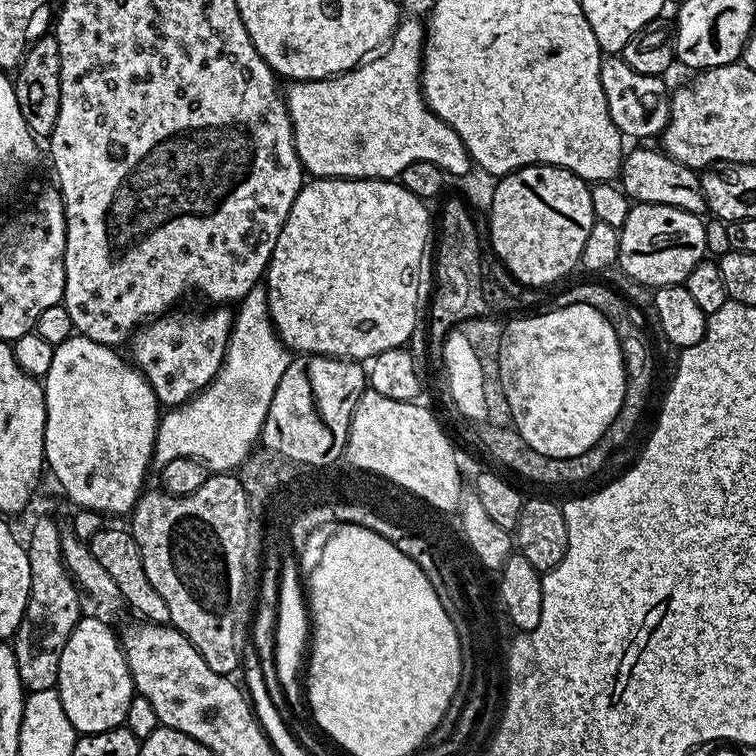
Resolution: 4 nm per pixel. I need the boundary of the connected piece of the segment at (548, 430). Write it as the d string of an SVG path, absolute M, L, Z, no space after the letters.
M586 303L559 307L537 316L520 314L504 324L500 377L518 435L538 454L574 458L606 434L624 401L628 378L616 332L600 311Z

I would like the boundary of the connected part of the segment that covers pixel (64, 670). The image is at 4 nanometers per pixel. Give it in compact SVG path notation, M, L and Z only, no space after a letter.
M85 615L76 623L66 646L60 655L56 688L60 693L62 710L66 710L66 718L75 726L77 733L91 734L105 732L111 728L119 728L124 724L126 710L130 710L130 702L134 695L132 675L128 669L128 660L124 657L121 641L112 633L112 628L104 620L96 616Z

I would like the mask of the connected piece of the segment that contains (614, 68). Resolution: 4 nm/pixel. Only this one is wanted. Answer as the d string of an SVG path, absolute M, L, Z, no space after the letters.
M612 54L601 59L600 77L602 94L606 94L606 106L614 126L618 126L621 137L633 136L636 142L644 142L647 136L659 137L668 124L670 114L670 88L659 76L638 74L619 55Z

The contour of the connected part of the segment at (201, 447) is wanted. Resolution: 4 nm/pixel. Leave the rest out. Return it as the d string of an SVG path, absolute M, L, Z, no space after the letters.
M267 287L251 288L237 308L240 309L235 309L232 317L232 333L216 377L185 404L169 407L156 425L152 464L157 469L174 462L174 458L194 458L213 473L228 474L239 469L257 447L274 390L278 390L278 382L294 356L272 325Z

